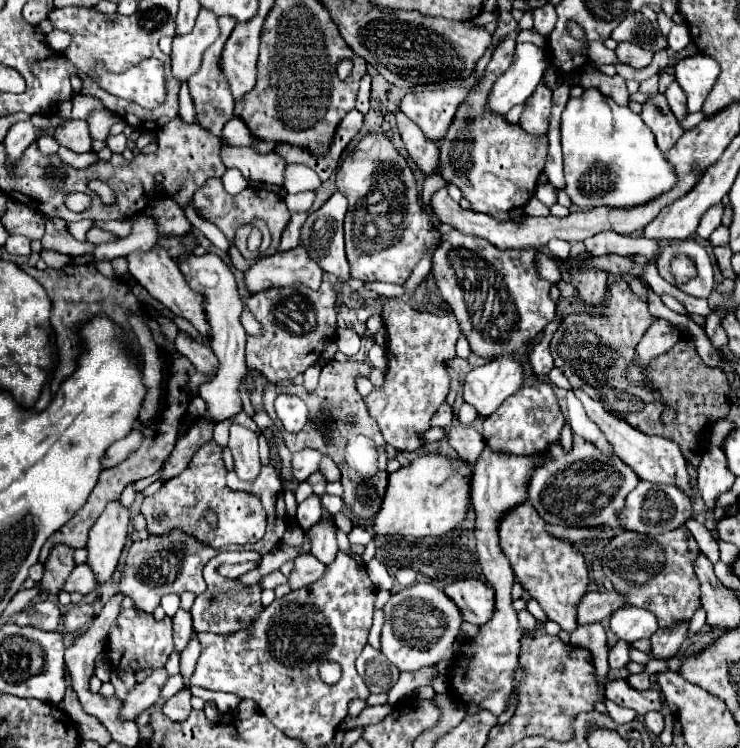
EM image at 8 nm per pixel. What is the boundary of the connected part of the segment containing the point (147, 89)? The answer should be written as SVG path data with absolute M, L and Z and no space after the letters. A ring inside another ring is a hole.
M146 58L132 66L124 74L112 74L108 70L98 70L100 86L110 94L136 102L142 108L156 108L164 102L166 82L164 64L158 58Z

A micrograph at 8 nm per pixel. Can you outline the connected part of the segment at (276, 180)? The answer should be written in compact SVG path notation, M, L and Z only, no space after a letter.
M222 146L222 162L226 168L238 168L246 180L254 182L268 182L282 186L284 184L284 168L286 160L276 154L258 154L252 148L236 148L236 146Z

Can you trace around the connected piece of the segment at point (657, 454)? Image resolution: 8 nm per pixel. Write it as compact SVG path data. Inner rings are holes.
M574 390L576 398L582 402L588 418L592 422L598 424L598 428L606 434L606 440L612 442L614 446L614 452L616 456L626 462L642 480L648 480L648 482L656 482L656 484L672 484L672 486L678 486L688 498L694 498L694 492L692 492L692 482L690 482L690 474L688 474L688 466L686 466L686 460L680 452L680 446L672 440L666 440L666 438L660 438L660 436L648 436L636 428L632 428L630 424L626 424L622 418L616 418L614 414L606 412L602 402L596 402L592 400L588 394L584 394L582 390Z

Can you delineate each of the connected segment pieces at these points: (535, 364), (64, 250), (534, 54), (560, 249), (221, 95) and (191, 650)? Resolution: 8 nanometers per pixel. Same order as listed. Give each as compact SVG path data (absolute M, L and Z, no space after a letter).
M556 316L546 328L544 328L544 334L542 338L534 344L532 352L530 352L530 364L532 364L532 372L542 378L546 376L552 368L554 368L554 362L552 362L552 356L550 356L550 350L548 350L548 344L550 344L550 338L554 336L554 332L558 330L560 326L560 316Z
M48 218L46 220L46 234L42 238L42 250L54 250L60 254L66 254L70 258L82 256L88 250L94 250L88 242L78 242L72 238L72 234L66 230L64 220L60 218Z
M518 42L512 66L494 82L488 96L488 110L506 116L510 108L526 102L548 68L546 52L530 42Z
M550 240L550 242L548 242L548 248L552 250L554 256L558 256L558 258L562 258L562 260L566 260L566 258L570 256L570 244L564 242L564 240Z
M220 18L218 20L218 26L220 26L220 36L218 40L204 52L204 60L202 60L202 66L200 70L188 80L188 88L190 88L190 98L194 102L194 108L196 108L196 124L200 124L202 128L206 128L208 132L212 132L214 136L218 136L222 140L222 128L226 122L230 122L234 118L234 98L230 94L230 88L228 88L228 82L222 78L222 72L218 70L218 60L220 60L220 52L224 48L224 42L228 40L230 32L234 30L236 22L234 18Z
M194 632L190 646L186 646L186 650L180 654L180 674L184 678L184 688L188 688L188 690L190 690L190 674L194 672L198 654L200 654L200 642L196 640L196 632Z

